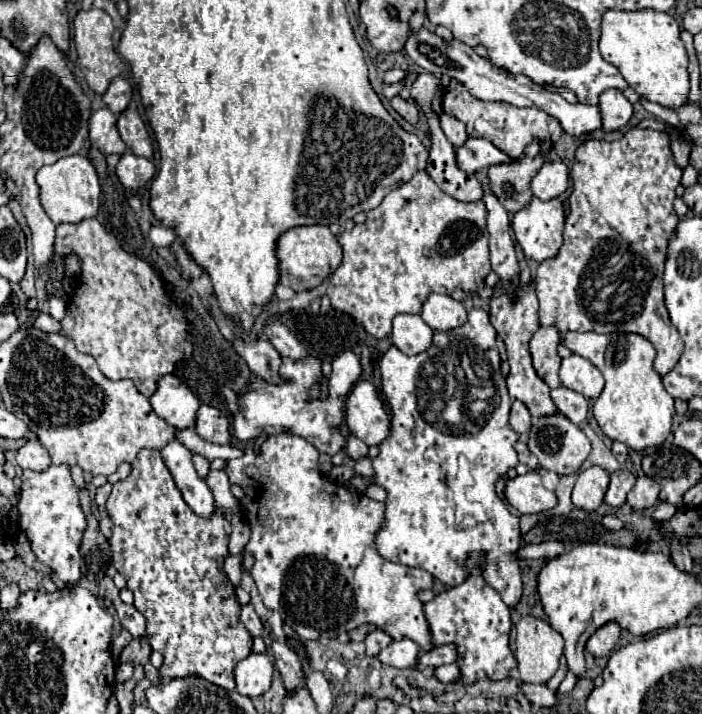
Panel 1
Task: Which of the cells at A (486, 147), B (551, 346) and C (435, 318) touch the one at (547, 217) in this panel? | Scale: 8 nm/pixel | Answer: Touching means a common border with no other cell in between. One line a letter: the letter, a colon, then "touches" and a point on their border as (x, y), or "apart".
A: apart
B: apart
C: apart

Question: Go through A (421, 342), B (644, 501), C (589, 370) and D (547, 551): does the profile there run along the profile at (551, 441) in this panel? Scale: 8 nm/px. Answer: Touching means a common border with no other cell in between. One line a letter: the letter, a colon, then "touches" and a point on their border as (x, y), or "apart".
A: apart
B: apart
C: apart
D: apart

